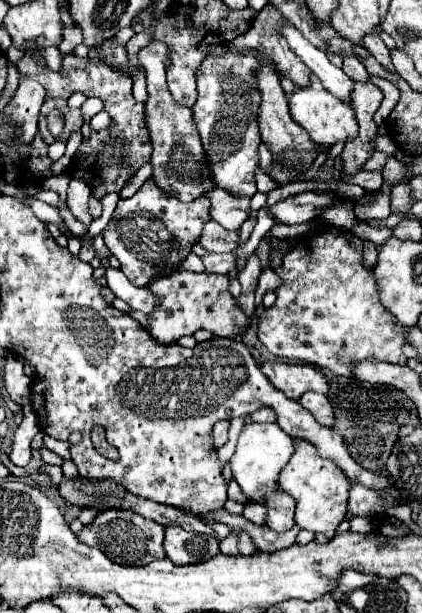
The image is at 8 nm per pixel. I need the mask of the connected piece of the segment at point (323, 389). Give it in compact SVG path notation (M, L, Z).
M265 360L261 364L261 370L271 380L271 384L275 384L275 388L281 388L281 392L291 400L299 400L299 396L307 390L321 394L327 394L329 390L325 376L309 364L285 364Z

